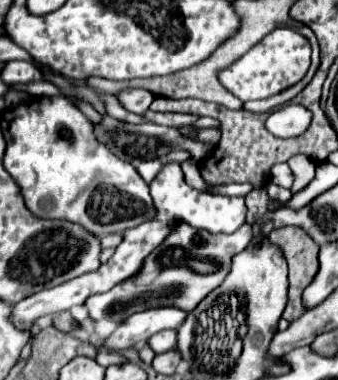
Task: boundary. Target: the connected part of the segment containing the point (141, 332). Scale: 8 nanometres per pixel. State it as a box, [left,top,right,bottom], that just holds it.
[105,307,187,351]

